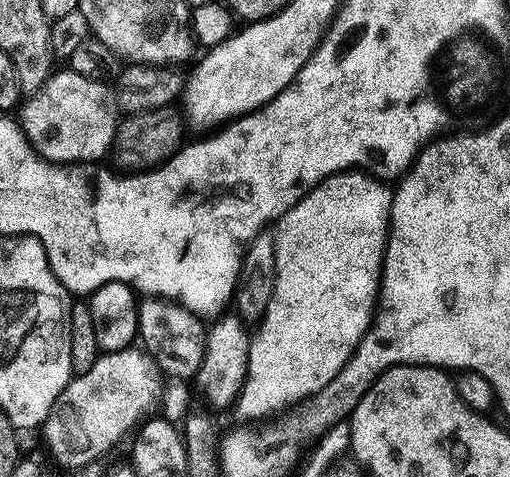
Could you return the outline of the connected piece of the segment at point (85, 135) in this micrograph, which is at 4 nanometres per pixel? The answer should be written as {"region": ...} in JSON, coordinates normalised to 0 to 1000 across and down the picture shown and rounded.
{"region":[[[135,140],[124,145],[104,151],[94,172],[37,222],[39,266],[59,302],[112,346],[194,340],[222,319],[227,300],[231,243],[222,189],[218,195],[202,168],[149,155]]]}

